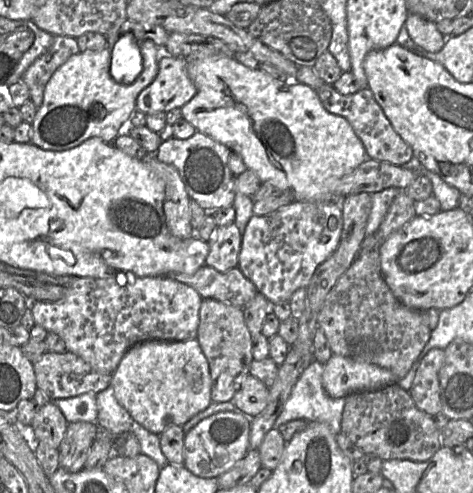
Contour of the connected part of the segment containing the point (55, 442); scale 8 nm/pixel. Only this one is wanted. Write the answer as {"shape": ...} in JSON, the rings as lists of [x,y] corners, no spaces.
{"shape":[[[52,401],[45,404],[34,416],[31,427],[35,438],[52,448],[59,449],[68,422]]]}

